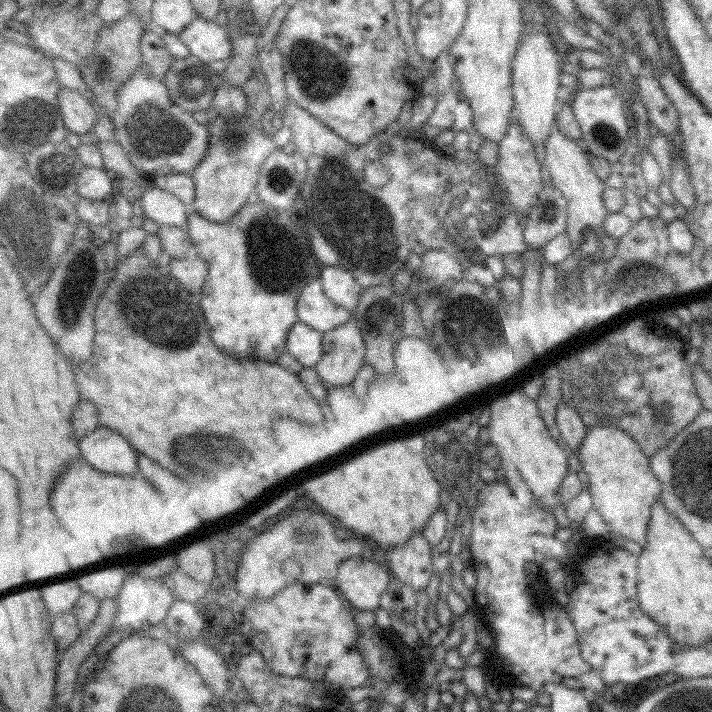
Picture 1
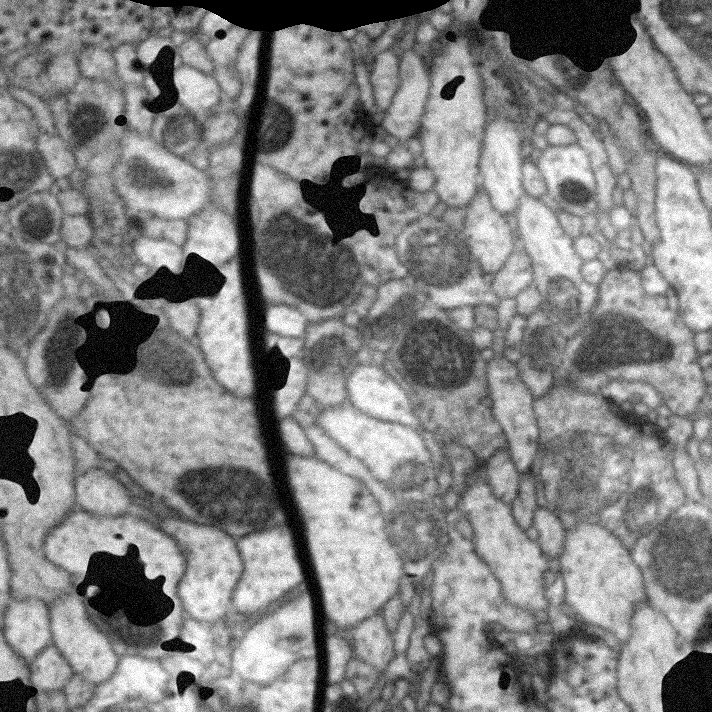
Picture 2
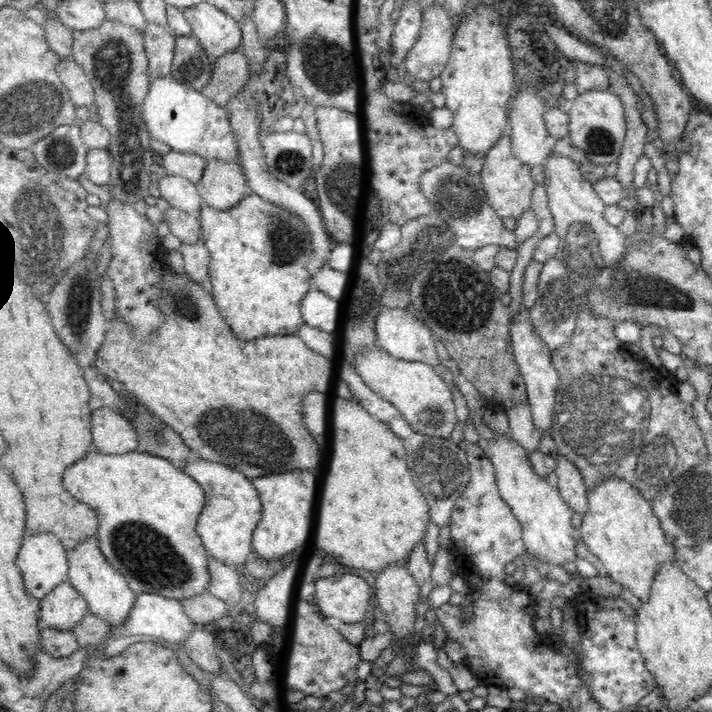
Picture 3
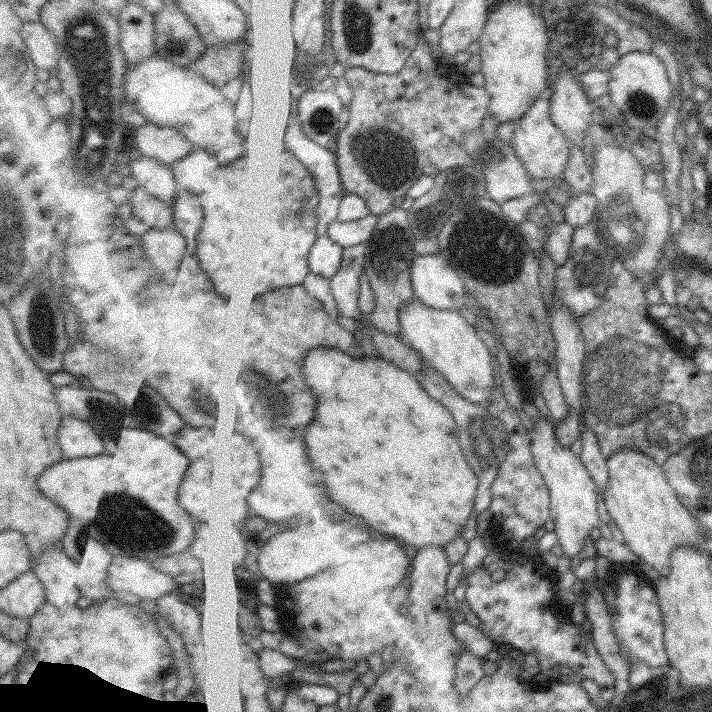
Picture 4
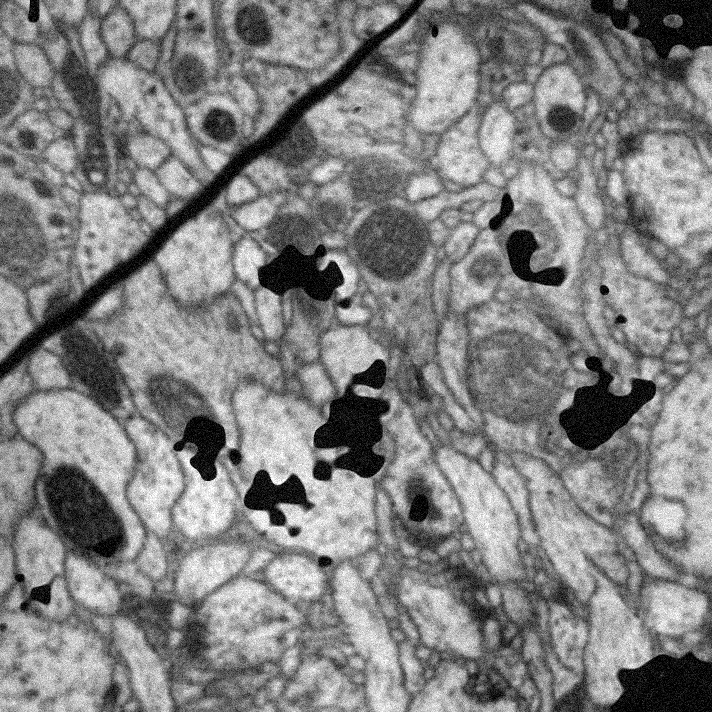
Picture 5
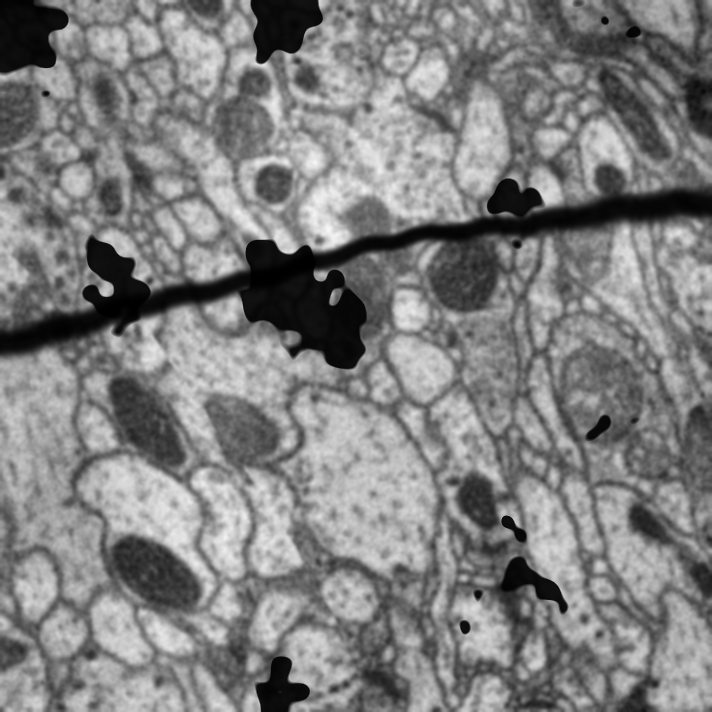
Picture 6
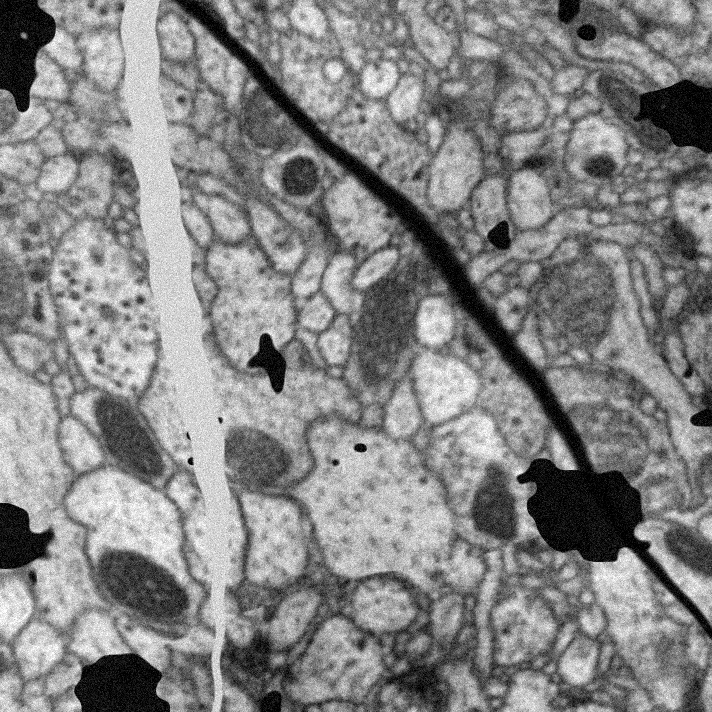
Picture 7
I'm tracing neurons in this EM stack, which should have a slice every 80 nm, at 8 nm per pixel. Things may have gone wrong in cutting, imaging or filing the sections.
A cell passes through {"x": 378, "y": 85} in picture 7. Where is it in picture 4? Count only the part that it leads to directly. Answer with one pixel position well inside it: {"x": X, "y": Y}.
{"x": 443, "y": 3}

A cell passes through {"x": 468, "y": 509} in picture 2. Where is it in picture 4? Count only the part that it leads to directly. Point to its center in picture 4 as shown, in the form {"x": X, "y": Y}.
{"x": 574, "y": 501}

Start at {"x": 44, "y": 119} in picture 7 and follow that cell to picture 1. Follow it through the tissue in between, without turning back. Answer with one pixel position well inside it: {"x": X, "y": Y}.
{"x": 17, "y": 96}

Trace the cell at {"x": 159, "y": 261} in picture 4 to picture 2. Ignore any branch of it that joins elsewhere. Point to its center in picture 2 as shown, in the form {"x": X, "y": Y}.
{"x": 184, "y": 317}

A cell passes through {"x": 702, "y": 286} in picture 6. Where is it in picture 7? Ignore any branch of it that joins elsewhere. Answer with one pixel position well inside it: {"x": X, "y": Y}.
{"x": 703, "y": 337}

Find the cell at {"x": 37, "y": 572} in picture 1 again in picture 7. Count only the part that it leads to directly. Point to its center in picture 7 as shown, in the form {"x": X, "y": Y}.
{"x": 14, "y": 604}

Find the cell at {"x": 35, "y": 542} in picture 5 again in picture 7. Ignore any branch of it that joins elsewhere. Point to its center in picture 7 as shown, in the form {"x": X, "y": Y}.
{"x": 96, "y": 637}

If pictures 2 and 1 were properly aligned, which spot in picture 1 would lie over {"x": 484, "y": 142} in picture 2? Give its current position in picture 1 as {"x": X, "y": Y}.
{"x": 517, "y": 80}

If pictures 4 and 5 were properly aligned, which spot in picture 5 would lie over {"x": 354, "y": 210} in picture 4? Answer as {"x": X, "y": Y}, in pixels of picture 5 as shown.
{"x": 246, "y": 188}

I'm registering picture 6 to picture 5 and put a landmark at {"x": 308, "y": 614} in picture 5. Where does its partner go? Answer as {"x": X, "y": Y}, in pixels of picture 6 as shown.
{"x": 359, "y": 636}

